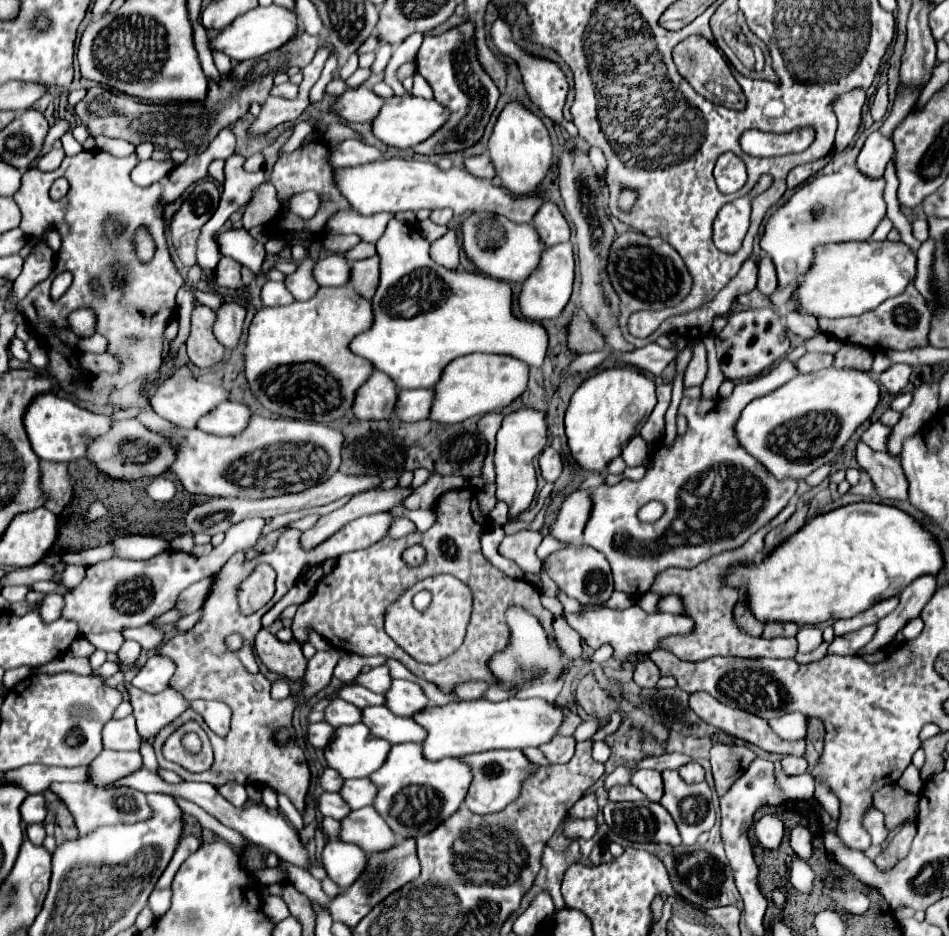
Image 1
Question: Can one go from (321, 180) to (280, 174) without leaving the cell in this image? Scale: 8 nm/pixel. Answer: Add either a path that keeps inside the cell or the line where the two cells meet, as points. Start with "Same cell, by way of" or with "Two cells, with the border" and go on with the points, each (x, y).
Same cell, by way of (309, 185)

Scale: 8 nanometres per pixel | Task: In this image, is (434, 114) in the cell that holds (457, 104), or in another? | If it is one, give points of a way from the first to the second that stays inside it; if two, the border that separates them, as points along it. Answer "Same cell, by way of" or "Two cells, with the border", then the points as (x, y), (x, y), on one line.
Two cells, with the border (411, 151), (416, 144), (420, 144), (421, 141), (427, 140), (432, 136), (449, 118), (448, 108), (444, 108), (434, 99)

